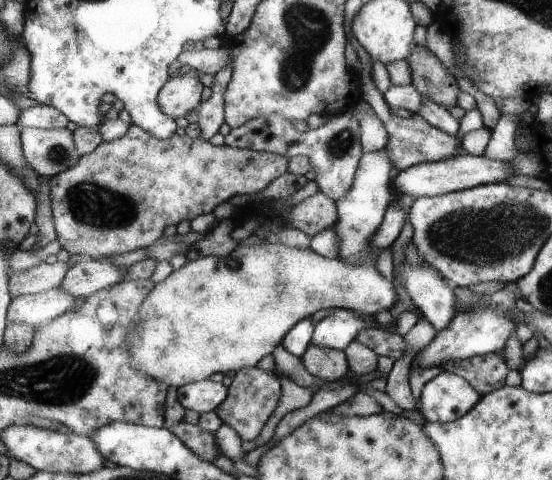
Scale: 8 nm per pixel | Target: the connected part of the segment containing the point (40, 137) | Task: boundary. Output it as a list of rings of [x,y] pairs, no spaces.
[[[66,128],[19,130],[23,157],[40,178],[53,177],[73,167],[80,158],[72,133]]]

